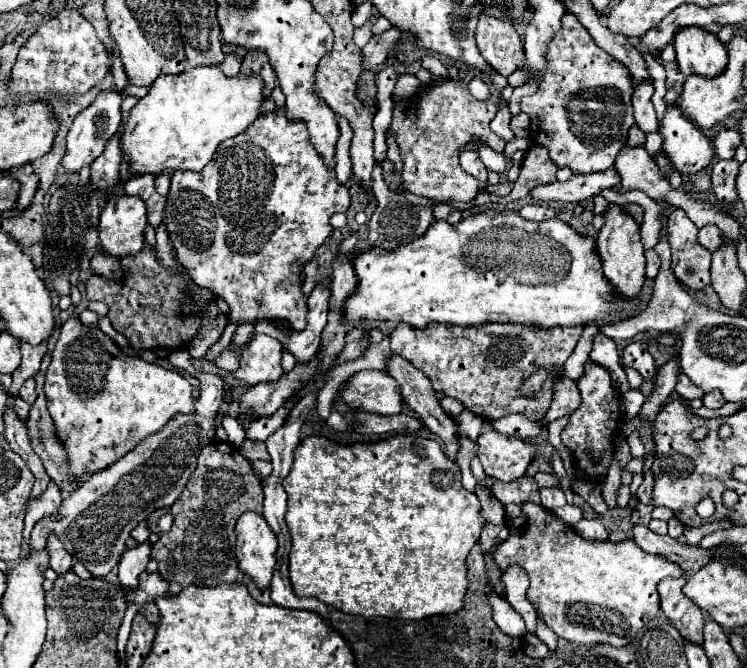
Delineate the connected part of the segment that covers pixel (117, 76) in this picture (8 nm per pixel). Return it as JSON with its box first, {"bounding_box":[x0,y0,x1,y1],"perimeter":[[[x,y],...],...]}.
{"bounding_box":[111,57,128,91],"perimeter":[[[112,57],[111,73],[117,87],[116,89],[118,91],[123,91],[128,85],[128,78],[123,63],[119,57]]]}

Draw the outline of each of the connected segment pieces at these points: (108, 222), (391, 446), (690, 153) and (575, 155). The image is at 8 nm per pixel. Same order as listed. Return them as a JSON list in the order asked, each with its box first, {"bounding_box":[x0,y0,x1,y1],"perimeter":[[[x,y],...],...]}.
[{"bounding_box":[98,197,146,257],"perimeter":[[[112,197],[100,215],[98,237],[104,253],[112,257],[134,255],[144,247],[146,205],[138,197]]]},{"bounding_box":[284,435,484,619],"perimeter":[[[394,435],[390,439],[378,443],[354,443],[354,445],[338,445],[324,437],[306,437],[300,441],[294,453],[294,463],[284,479],[284,489],[288,493],[288,511],[286,511],[286,525],[292,537],[292,549],[288,555],[288,571],[290,583],[298,597],[316,597],[326,605],[336,607],[342,613],[362,615],[362,617],[400,617],[400,619],[424,619],[432,615],[448,615],[456,613],[464,607],[464,595],[468,591],[466,579],[466,557],[474,543],[480,539],[480,531],[484,527],[484,517],[480,515],[480,501],[474,493],[466,491],[460,483],[460,469],[458,465],[448,459],[440,447],[440,443],[414,437],[414,435]]]},{"bounding_box":[658,107,714,175],"perimeter":[[[668,107],[658,131],[664,137],[664,153],[680,173],[694,175],[712,163],[714,149],[708,137],[696,125],[684,121],[680,109]]]},{"bounding_box":[520,13,634,173],"perimeter":[[[566,13],[562,17],[562,27],[554,33],[546,51],[546,69],[538,81],[538,91],[530,97],[520,99],[520,109],[530,117],[530,139],[548,149],[550,159],[562,169],[568,167],[578,173],[594,173],[610,169],[616,161],[620,149],[628,141],[628,129],[634,125],[632,117],[632,93],[634,85],[628,77],[628,69],[610,57],[604,49],[592,41],[592,35],[578,21],[576,15]]]}]

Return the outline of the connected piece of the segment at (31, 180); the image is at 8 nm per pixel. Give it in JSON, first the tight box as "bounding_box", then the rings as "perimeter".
{"bounding_box":[10,171,38,211],"perimeter":[[[10,171],[10,175],[20,183],[20,195],[16,199],[16,209],[18,211],[26,211],[32,203],[32,197],[38,189],[38,175],[26,175],[22,171]]]}

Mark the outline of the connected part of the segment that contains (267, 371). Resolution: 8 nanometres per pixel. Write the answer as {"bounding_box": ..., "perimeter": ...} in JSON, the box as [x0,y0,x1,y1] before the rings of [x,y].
{"bounding_box":[232,335,282,385],"perimeter":[[[256,335],[254,341],[244,347],[240,367],[232,375],[246,385],[256,385],[262,381],[278,381],[282,377],[280,357],[282,345],[276,339],[268,335]]]}

